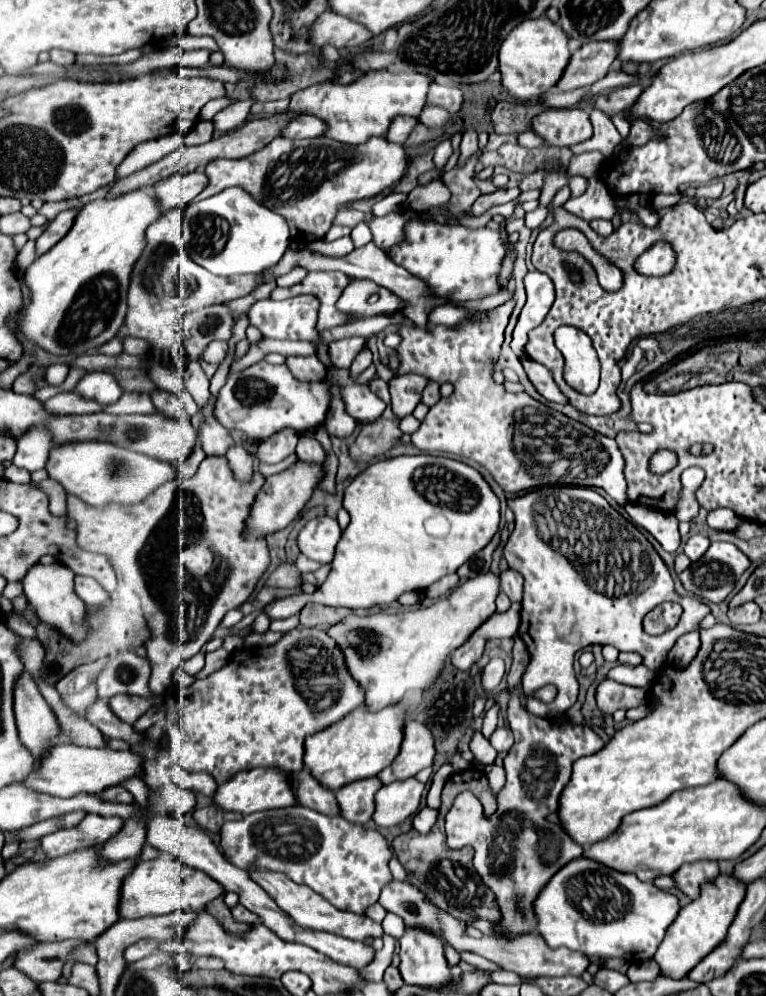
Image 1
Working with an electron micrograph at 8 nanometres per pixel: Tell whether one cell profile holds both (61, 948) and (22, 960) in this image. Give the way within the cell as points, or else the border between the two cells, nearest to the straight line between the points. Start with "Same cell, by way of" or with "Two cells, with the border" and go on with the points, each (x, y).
Same cell, by way of (27, 959)

